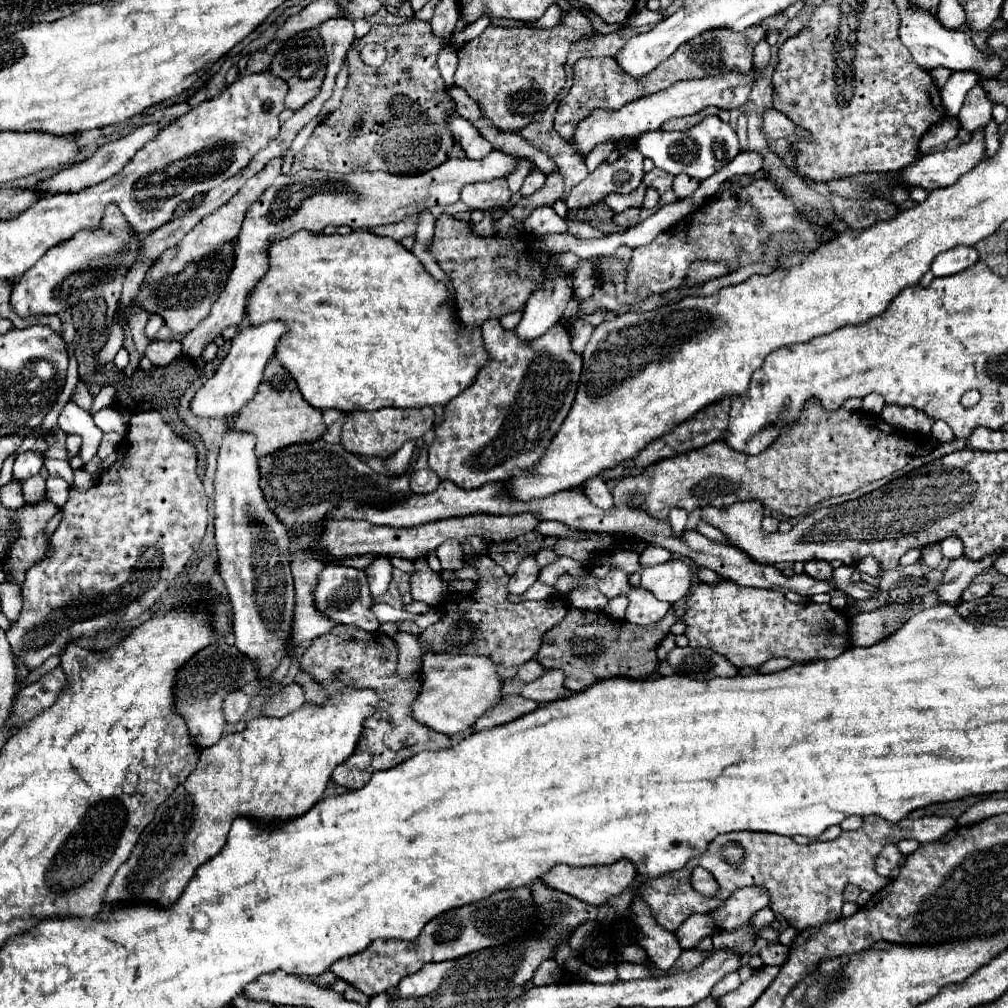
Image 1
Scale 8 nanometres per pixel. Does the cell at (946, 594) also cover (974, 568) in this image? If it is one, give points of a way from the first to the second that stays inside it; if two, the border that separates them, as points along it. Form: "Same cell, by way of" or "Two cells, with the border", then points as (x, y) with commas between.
Same cell, by way of (953, 587)

